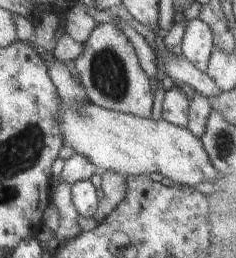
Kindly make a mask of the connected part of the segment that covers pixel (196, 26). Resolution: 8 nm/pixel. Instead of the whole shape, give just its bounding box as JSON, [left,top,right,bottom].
[180,20,215,73]

